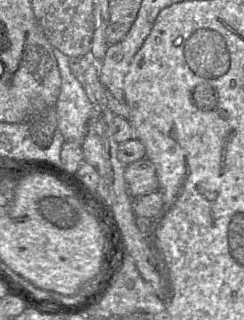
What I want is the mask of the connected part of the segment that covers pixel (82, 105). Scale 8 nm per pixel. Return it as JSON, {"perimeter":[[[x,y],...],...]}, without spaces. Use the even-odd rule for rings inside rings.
{"perimeter":[[[53,48],[61,76],[60,94],[55,104],[57,130],[65,142],[82,143],[88,126],[95,118],[95,108],[70,68],[70,58]]]}

